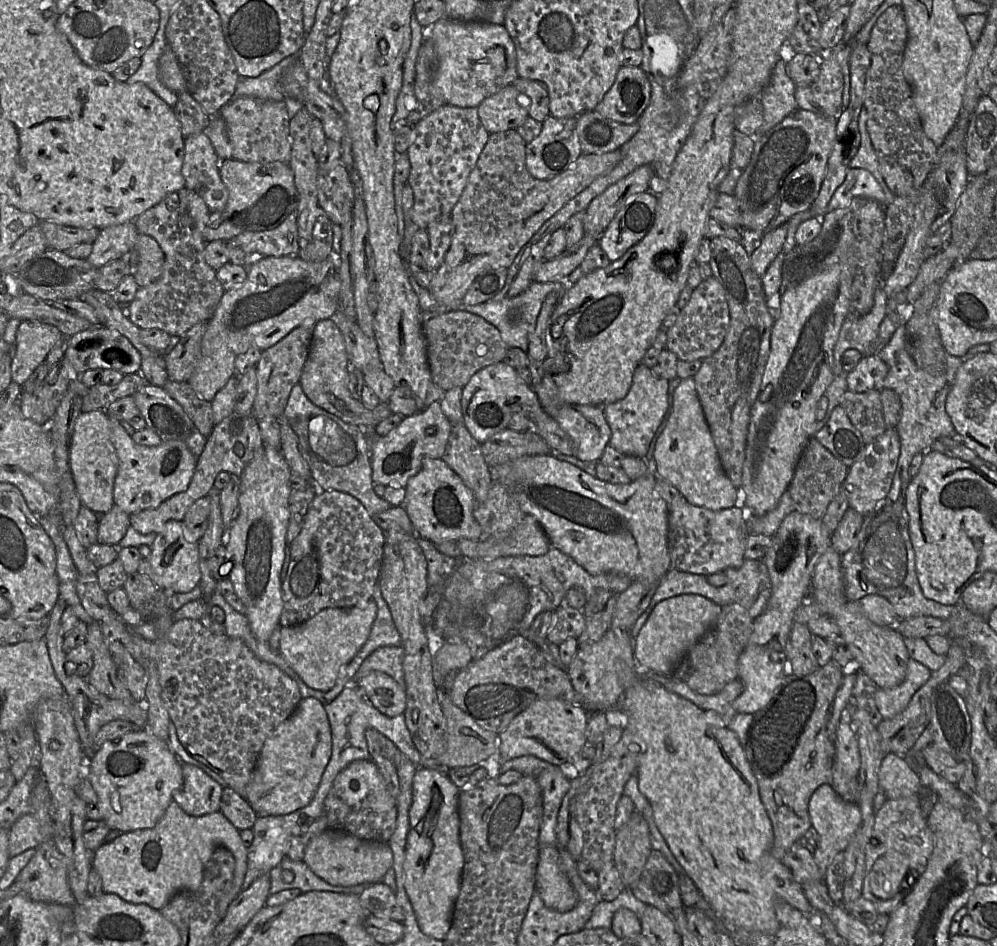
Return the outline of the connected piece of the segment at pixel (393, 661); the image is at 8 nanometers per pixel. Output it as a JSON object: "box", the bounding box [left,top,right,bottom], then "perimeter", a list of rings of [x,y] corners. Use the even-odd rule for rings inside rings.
{"box":[352,646,406,691],"perimeter":[[[384,646],[373,651],[361,664],[352,683],[373,671],[391,676],[406,691],[403,671],[404,648],[402,646]]]}

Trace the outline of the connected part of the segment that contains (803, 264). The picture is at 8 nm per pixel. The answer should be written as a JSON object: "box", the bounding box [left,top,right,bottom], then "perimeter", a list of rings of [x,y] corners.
{"box":[779,197,884,316],"perimeter":[[[855,197],[848,206],[823,215],[821,225],[821,231],[812,241],[803,245],[797,244],[785,256],[779,293],[781,294],[814,274],[838,264],[841,267],[847,267],[851,273],[849,316],[864,316],[872,310],[876,289],[881,284],[884,208],[875,199]]]}

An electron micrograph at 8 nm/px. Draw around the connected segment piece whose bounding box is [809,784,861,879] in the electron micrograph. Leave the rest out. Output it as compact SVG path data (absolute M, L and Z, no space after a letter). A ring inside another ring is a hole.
M822 784L810 798L809 815L812 827L819 834L819 842L817 848L813 851L813 857L823 879L828 866L839 852L844 852L857 830L861 822L861 811L858 803L845 801L830 784Z

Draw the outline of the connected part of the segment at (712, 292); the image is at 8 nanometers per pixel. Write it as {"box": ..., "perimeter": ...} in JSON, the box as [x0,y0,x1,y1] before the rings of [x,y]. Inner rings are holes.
{"box":[666,276,729,361],"perimeter":[[[713,276],[704,279],[693,289],[688,303],[680,309],[680,313],[675,323],[666,329],[666,349],[673,352],[679,360],[703,361],[714,354],[723,343],[729,327],[729,319],[728,304],[721,284]]]}

